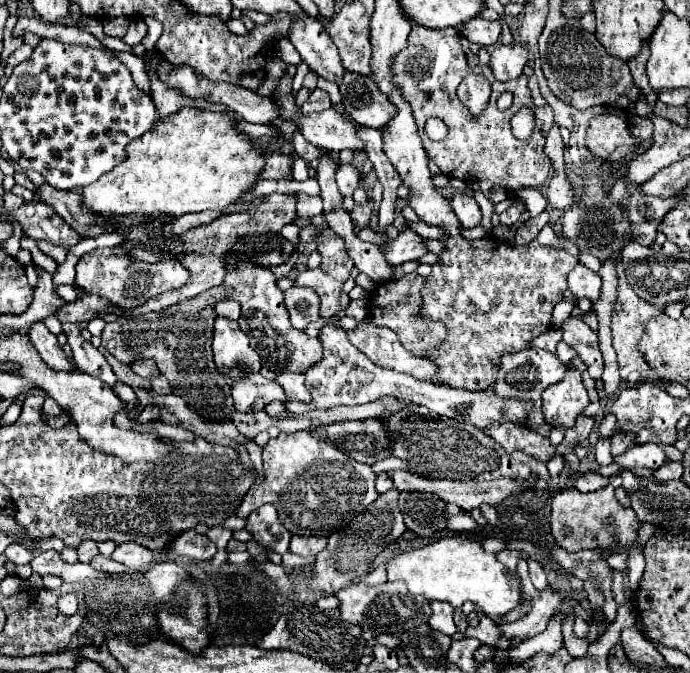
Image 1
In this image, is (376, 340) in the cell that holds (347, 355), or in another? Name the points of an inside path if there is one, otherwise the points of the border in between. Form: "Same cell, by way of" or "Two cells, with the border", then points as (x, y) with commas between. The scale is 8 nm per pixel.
Two cells, with the border (347, 332), (348, 341), (354, 347), (357, 347), (357, 350), (364, 353), (372, 363), (375, 363), (378, 367), (391, 369), (399, 373)

